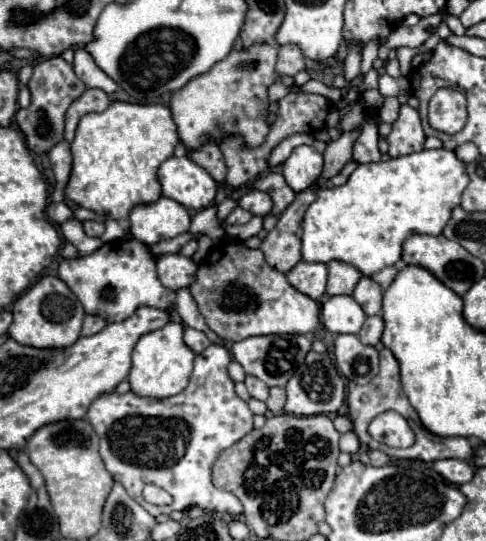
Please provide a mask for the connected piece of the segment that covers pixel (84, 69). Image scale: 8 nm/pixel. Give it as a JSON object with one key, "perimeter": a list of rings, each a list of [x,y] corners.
{"perimeter":[[[76,50],[74,72],[88,88],[100,88],[106,94],[112,94],[118,88],[116,82],[112,82],[112,78],[108,78],[108,74],[104,74],[104,70],[96,66],[94,58],[86,50]]]}

